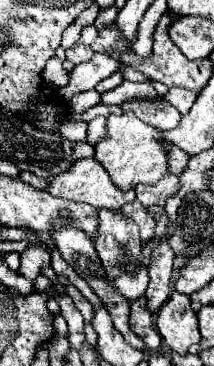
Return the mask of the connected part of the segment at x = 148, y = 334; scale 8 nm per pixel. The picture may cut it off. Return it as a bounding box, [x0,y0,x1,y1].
[130,297,162,349]

